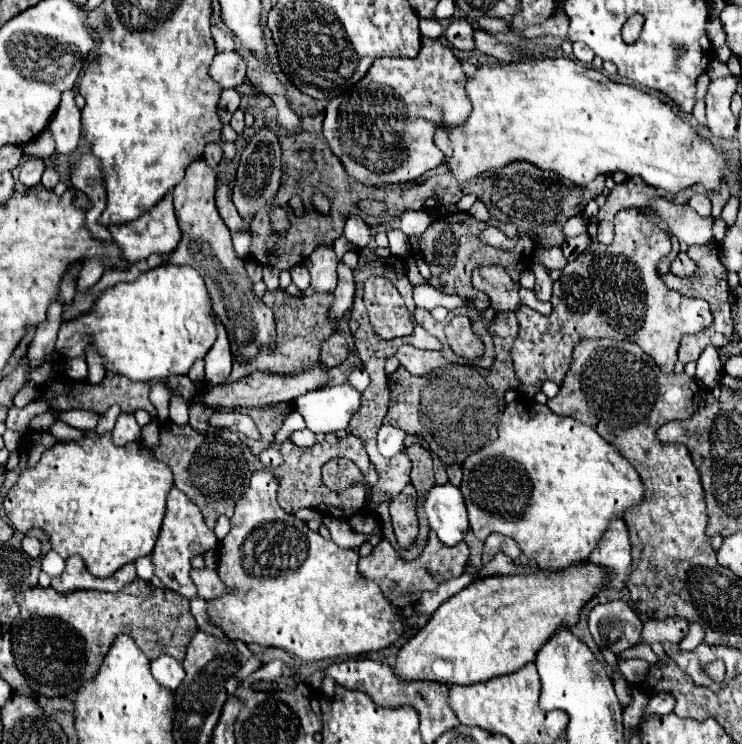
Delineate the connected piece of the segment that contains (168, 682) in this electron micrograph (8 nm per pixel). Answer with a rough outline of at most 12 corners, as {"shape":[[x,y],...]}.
{"shape":[[162,655],[150,663],[152,677],[168,691],[184,679],[182,663]]}

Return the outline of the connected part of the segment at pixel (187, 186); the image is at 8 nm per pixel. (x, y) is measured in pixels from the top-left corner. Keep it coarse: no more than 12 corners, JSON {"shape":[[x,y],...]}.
{"shape":[[192,161],[172,191],[182,241],[166,261],[206,281],[232,353],[276,337],[214,205]]}

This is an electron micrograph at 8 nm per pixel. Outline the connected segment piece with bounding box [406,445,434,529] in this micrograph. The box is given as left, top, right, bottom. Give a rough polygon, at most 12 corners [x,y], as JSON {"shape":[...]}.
{"shape":[[422,445],[406,449],[412,459],[420,529],[428,527],[424,501],[434,487],[432,455]]}

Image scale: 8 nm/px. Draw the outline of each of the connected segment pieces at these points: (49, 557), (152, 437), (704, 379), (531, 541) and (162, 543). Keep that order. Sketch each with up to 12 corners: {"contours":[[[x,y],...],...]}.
{"contours":[[[56,551],[42,557],[42,571],[58,577],[64,571],[64,559]],[[158,421],[142,427],[142,441],[148,447],[160,445]],[[716,347],[696,361],[696,379],[714,389],[722,377]],[[526,399],[466,457],[474,535],[586,561],[644,497],[590,425]],[[172,487],[152,551],[156,577],[196,597],[190,559],[218,545],[200,509]]]}

